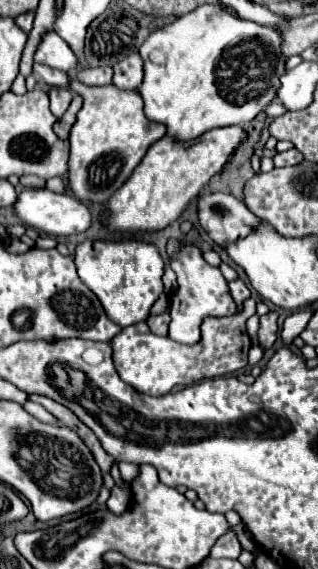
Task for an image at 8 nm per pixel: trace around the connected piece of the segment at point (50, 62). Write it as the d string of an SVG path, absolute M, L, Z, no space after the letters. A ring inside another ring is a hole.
M49 30L43 34L35 50L35 62L47 64L51 68L59 68L63 72L71 72L77 64L77 58L73 50L61 40L61 36L55 30Z

